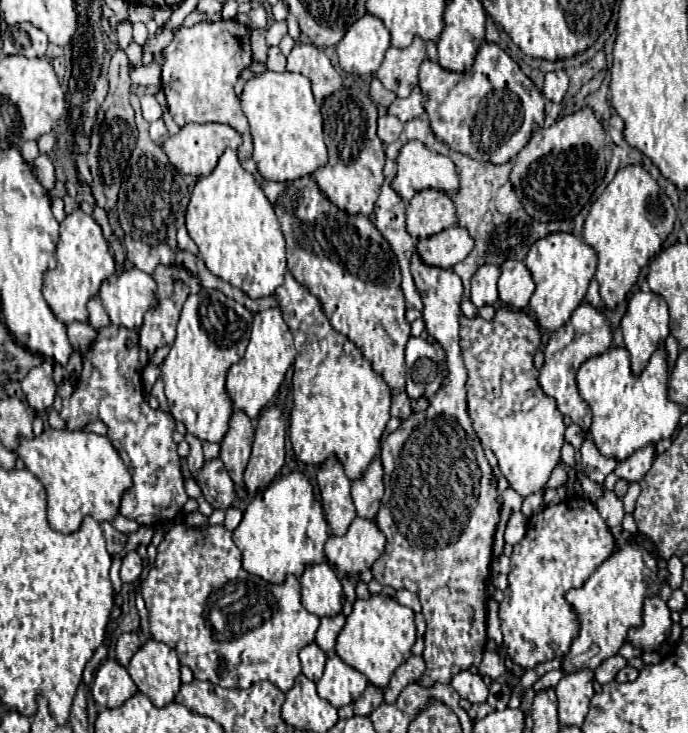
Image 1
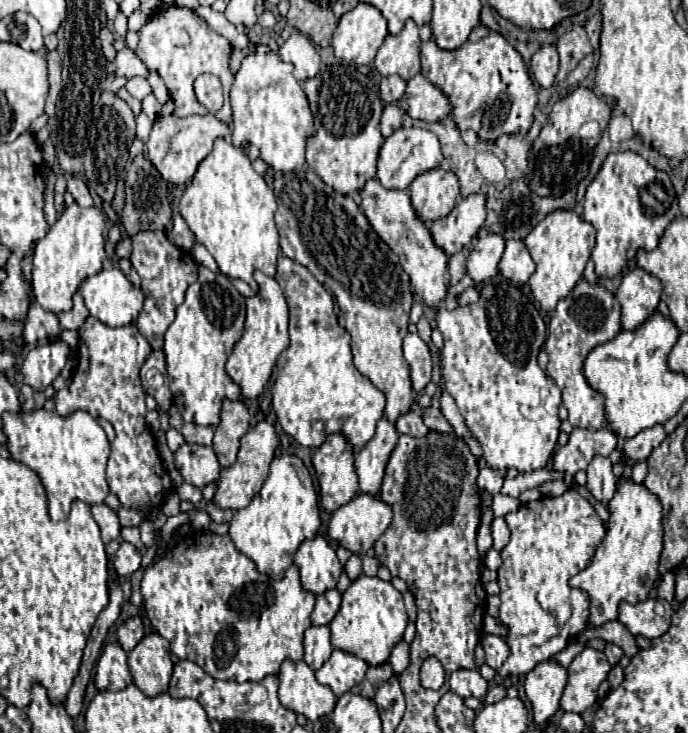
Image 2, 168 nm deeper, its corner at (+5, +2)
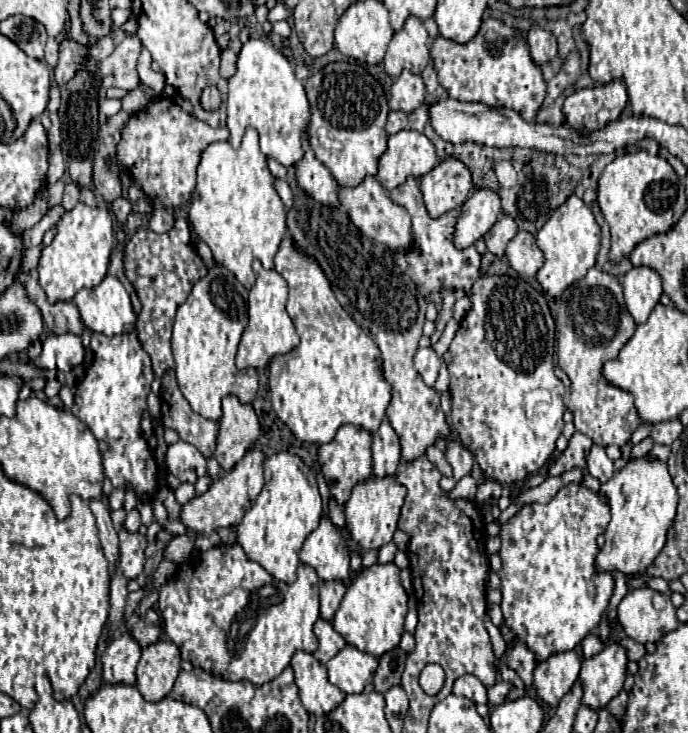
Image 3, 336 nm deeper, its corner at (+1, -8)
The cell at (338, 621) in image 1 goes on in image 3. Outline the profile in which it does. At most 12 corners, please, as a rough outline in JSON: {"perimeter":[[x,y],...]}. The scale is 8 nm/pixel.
{"perimeter":[[342,582],[320,584],[320,616],[332,620],[346,594]]}

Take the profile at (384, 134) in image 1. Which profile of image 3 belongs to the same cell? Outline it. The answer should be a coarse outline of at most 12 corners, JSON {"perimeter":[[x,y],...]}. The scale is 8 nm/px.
{"perimeter":[[390,112],[386,132],[396,134],[408,128],[408,114]]}

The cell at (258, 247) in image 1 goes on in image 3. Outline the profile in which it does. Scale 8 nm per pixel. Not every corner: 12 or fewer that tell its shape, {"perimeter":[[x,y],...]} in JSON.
{"perimeter":[[258,132],[212,142],[188,212],[248,290],[274,266],[286,210]]}

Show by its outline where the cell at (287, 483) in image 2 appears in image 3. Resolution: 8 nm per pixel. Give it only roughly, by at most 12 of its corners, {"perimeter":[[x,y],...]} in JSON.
{"perimeter":[[290,452],[264,462],[264,488],[238,524],[246,556],[294,582],[322,518],[310,468]]}

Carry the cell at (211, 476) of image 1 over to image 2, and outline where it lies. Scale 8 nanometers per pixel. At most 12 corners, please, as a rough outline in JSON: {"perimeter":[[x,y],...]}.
{"perimeter":[[184,444],[176,468],[184,482],[204,488],[222,468],[212,448]]}

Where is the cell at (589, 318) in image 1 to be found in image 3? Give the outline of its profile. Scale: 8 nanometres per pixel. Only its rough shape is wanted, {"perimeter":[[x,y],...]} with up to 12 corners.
{"perimeter":[[600,268],[560,296],[558,364],[576,430],[630,458],[642,420],[602,374],[636,330]]}

